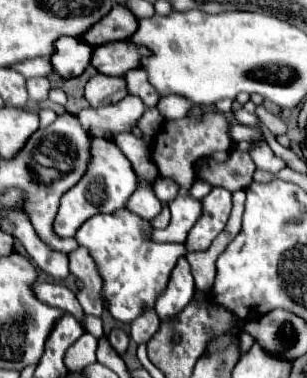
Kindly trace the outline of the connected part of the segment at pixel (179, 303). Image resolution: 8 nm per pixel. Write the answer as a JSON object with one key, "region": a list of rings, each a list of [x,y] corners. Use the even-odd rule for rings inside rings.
{"region":[[[180,259],[172,271],[172,277],[166,289],[162,291],[162,295],[158,295],[158,301],[154,305],[158,317],[162,321],[168,321],[174,317],[174,313],[180,313],[184,305],[190,303],[194,289],[196,287],[194,287],[194,279],[190,273],[190,265],[186,259]]]}

